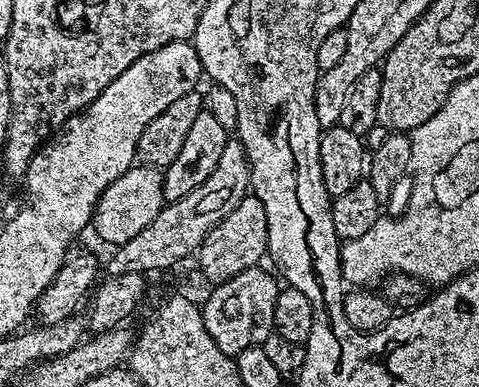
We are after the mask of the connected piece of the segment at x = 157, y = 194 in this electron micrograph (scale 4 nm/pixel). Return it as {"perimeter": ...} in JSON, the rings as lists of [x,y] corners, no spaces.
{"perimeter":[[[134,164],[130,166],[127,172],[123,172],[123,176],[119,176],[113,181],[97,201],[97,209],[95,211],[95,226],[97,222],[97,234],[105,242],[110,242],[110,247],[116,248],[123,244],[127,244],[127,240],[134,239],[135,235],[150,224],[155,216],[159,215],[161,209],[164,208],[165,189],[163,188],[164,173],[158,167],[148,164]]]}

